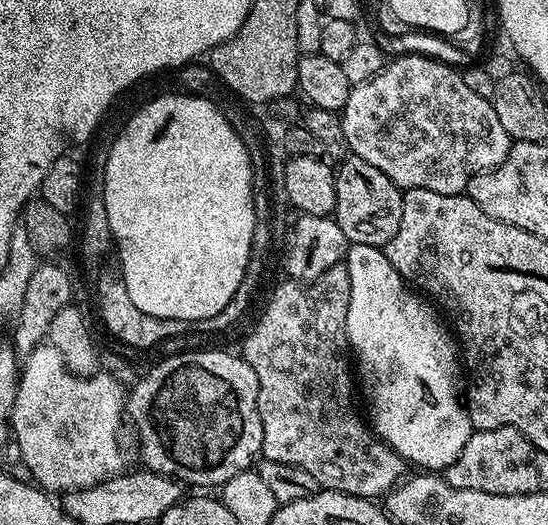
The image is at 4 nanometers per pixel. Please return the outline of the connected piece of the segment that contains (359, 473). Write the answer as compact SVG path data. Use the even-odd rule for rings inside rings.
M275 298L275 306L262 307L263 315L243 342L241 356L257 372L257 408L263 429L262 457L269 461L304 469L325 490L336 490L358 498L382 499L391 493L408 473L408 463L393 448L384 444L370 425L355 411L353 392L333 392L333 386L301 384L295 378L295 358L283 354L283 298Z

